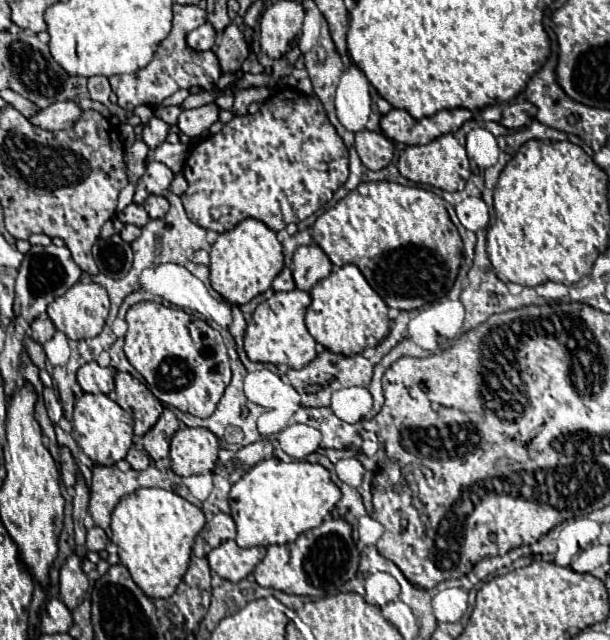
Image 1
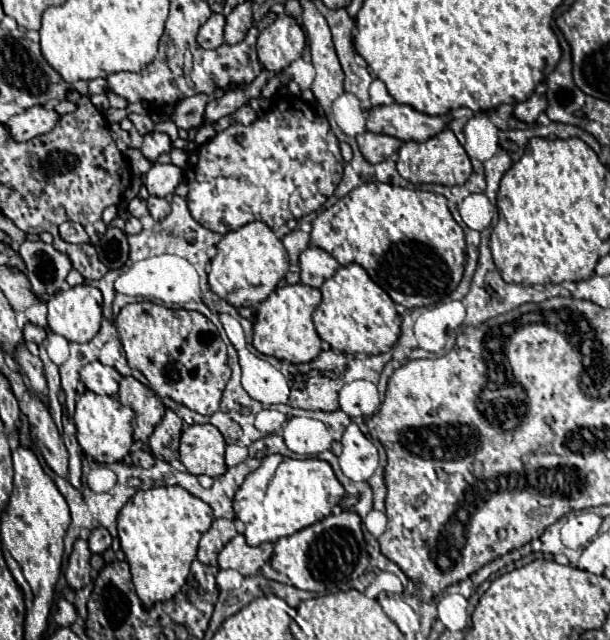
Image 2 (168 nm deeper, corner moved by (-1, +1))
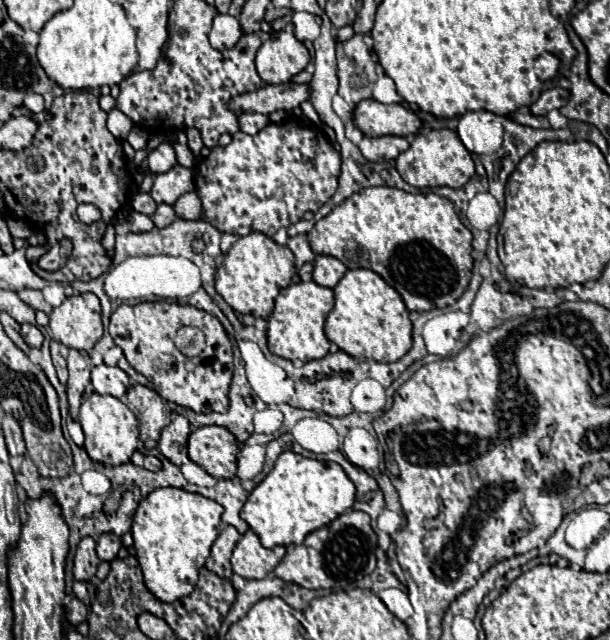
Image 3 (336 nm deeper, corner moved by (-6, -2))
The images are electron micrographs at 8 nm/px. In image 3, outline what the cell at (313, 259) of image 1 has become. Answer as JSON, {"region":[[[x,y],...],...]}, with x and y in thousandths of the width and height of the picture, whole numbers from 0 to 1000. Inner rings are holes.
{"region":[[[518,400],[515,406],[515,428],[511,438],[525,447],[534,450],[548,450],[554,444],[554,438],[564,431],[570,419],[548,400]]]}

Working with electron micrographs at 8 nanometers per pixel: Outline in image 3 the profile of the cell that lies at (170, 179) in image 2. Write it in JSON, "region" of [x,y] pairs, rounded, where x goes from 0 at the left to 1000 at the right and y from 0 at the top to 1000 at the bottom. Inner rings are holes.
{"region":[[[289,256],[275,269],[256,272],[252,291],[249,291],[249,309],[262,319],[285,319],[298,303],[318,297],[318,275],[315,266]]]}

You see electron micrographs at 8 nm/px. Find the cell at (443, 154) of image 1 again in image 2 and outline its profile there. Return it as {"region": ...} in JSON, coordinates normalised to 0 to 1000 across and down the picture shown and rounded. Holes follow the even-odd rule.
{"region":[[[726,202],[723,208],[716,208],[713,214],[693,220],[693,223],[684,223],[684,220],[661,223],[661,230],[654,233],[651,267],[661,280],[667,280],[680,289],[720,286],[720,289],[733,289],[733,292],[759,289],[769,280],[769,273],[775,270],[772,252],[739,202]]]}

